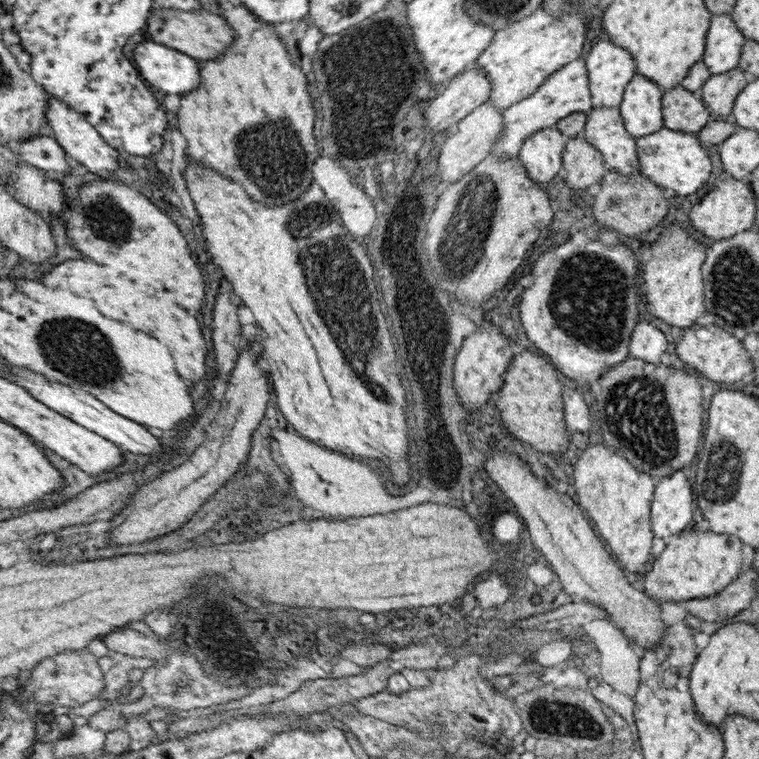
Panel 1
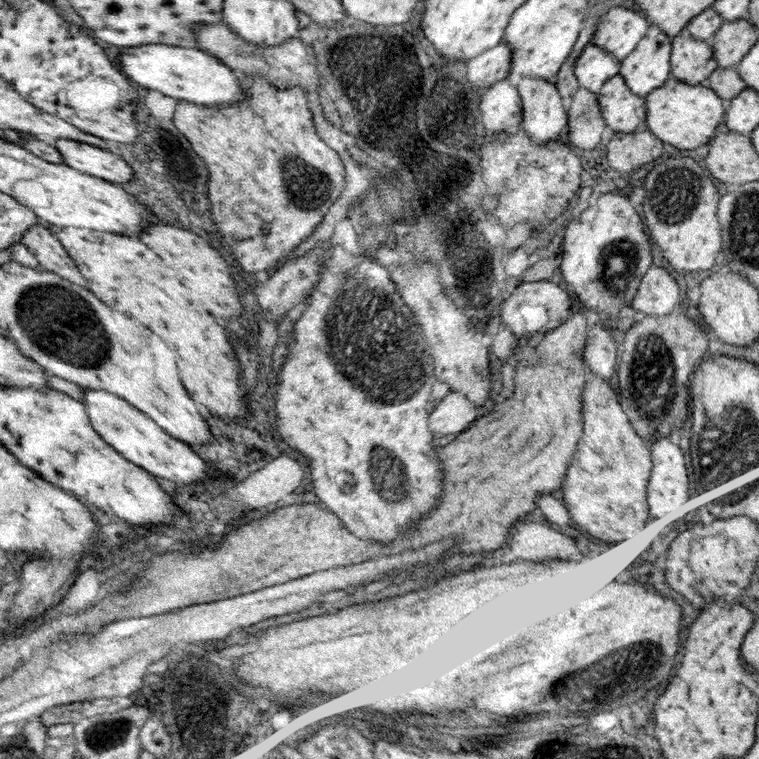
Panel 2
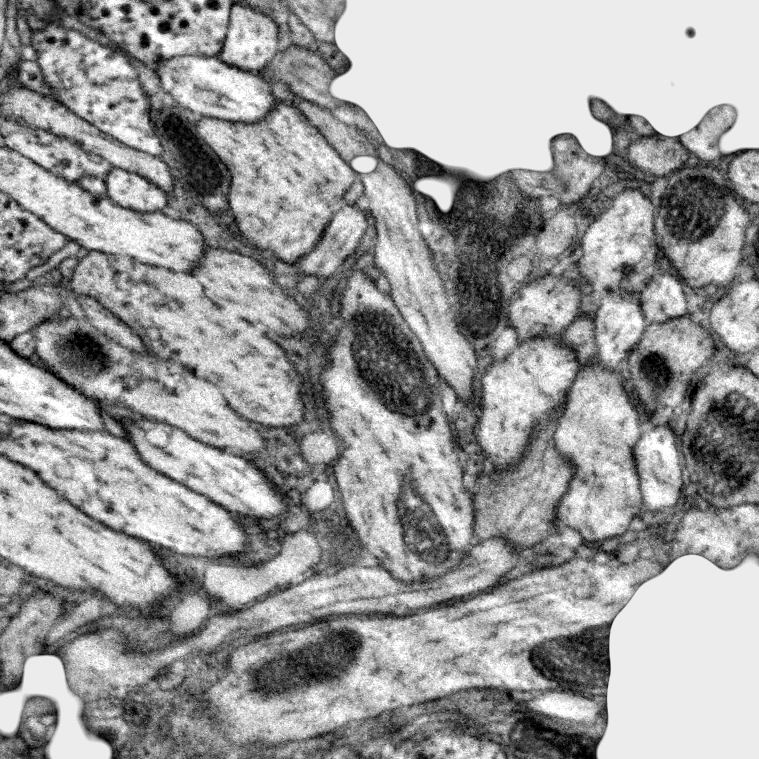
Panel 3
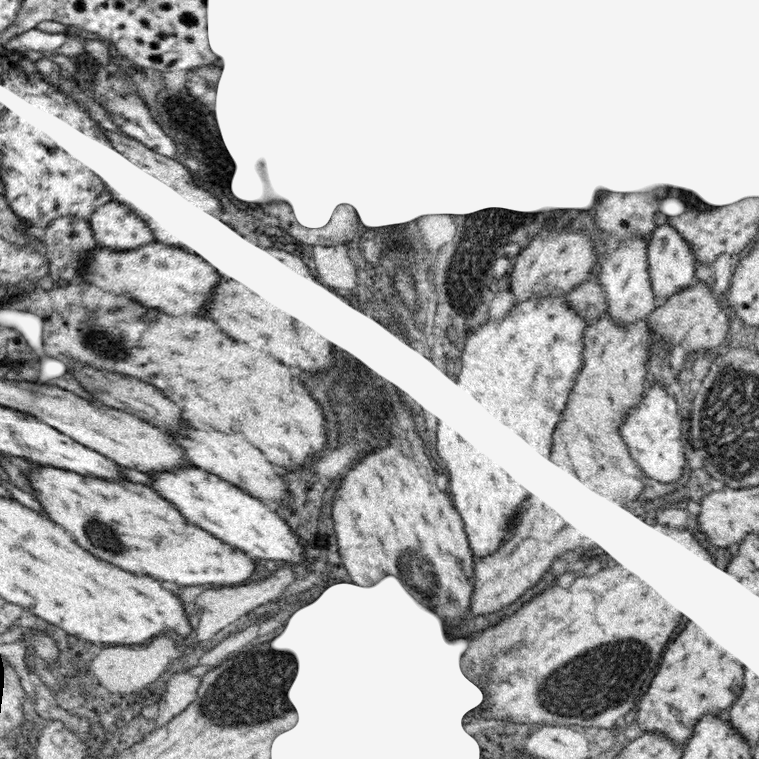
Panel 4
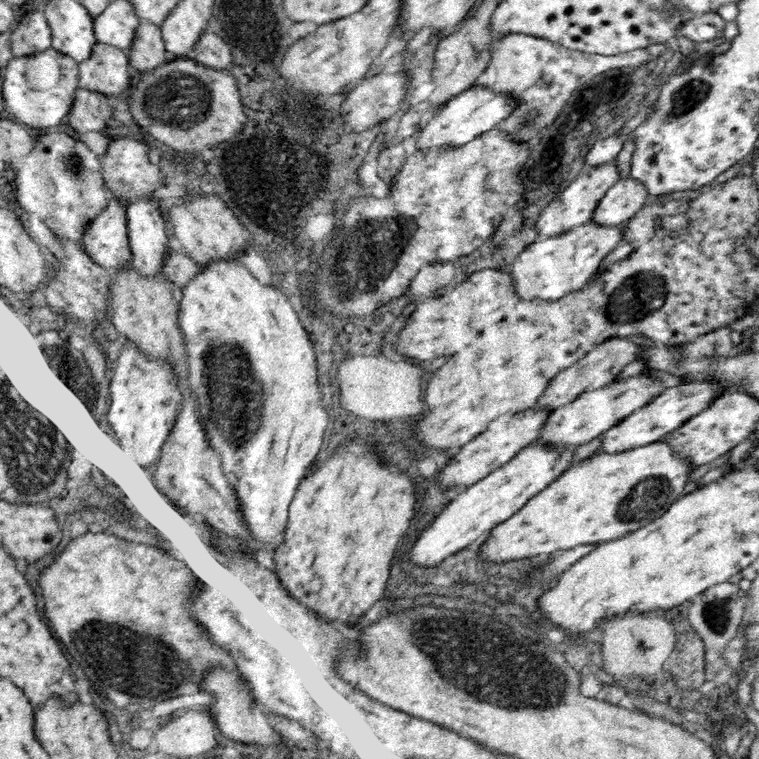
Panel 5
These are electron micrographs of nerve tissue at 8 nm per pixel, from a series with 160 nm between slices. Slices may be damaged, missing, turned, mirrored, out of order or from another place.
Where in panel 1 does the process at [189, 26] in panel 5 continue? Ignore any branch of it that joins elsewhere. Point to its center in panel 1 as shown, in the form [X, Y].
[542, 153]

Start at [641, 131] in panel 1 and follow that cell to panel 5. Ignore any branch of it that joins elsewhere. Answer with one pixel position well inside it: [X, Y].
[72, 27]

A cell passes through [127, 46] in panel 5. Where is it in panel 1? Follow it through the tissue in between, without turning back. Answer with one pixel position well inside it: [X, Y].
[568, 92]

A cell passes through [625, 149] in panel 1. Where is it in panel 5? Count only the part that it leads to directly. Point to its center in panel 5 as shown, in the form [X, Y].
[107, 71]

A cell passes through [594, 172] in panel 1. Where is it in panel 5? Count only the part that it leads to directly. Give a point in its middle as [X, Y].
[146, 54]

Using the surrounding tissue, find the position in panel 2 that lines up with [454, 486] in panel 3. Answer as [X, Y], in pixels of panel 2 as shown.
[437, 455]

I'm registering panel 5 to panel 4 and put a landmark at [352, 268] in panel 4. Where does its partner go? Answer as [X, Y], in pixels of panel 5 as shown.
[430, 273]

